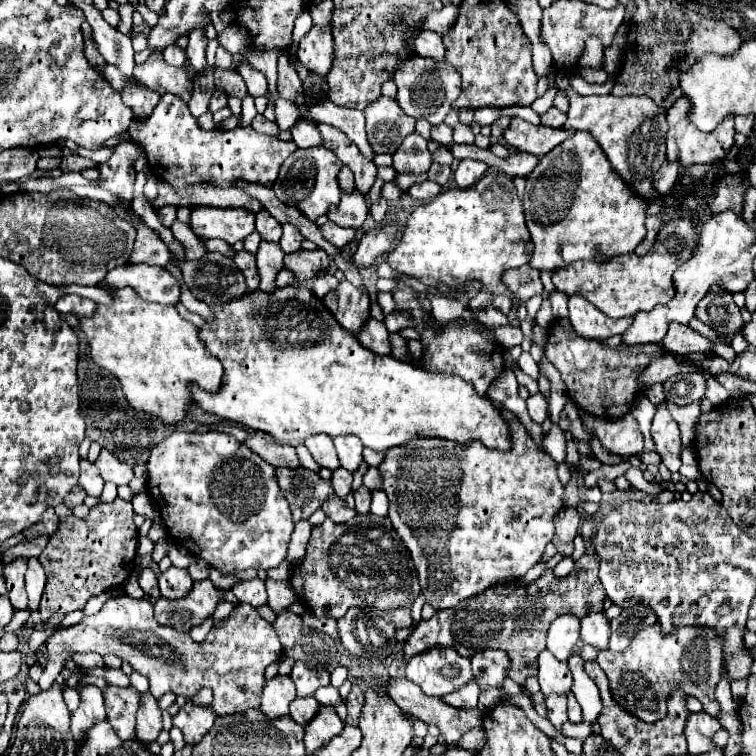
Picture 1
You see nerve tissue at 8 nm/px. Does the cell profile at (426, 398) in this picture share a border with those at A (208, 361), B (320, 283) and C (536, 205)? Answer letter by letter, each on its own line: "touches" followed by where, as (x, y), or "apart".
A: touches (196, 382)
B: touches (315, 294)
C: apart

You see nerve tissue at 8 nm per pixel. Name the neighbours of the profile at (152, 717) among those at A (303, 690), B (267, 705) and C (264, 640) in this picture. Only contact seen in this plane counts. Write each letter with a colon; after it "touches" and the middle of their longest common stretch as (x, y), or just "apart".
A: apart
B: apart
C: touches (152, 695)

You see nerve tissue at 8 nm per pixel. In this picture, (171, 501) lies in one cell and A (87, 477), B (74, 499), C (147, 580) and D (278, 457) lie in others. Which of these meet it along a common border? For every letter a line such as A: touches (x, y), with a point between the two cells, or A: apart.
A: apart
B: apart
C: apart
D: touches (269, 463)

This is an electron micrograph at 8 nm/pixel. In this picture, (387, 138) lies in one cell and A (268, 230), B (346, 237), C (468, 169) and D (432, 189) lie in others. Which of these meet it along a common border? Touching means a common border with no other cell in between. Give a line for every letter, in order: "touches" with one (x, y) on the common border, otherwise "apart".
A: apart
B: apart
C: apart
D: apart

